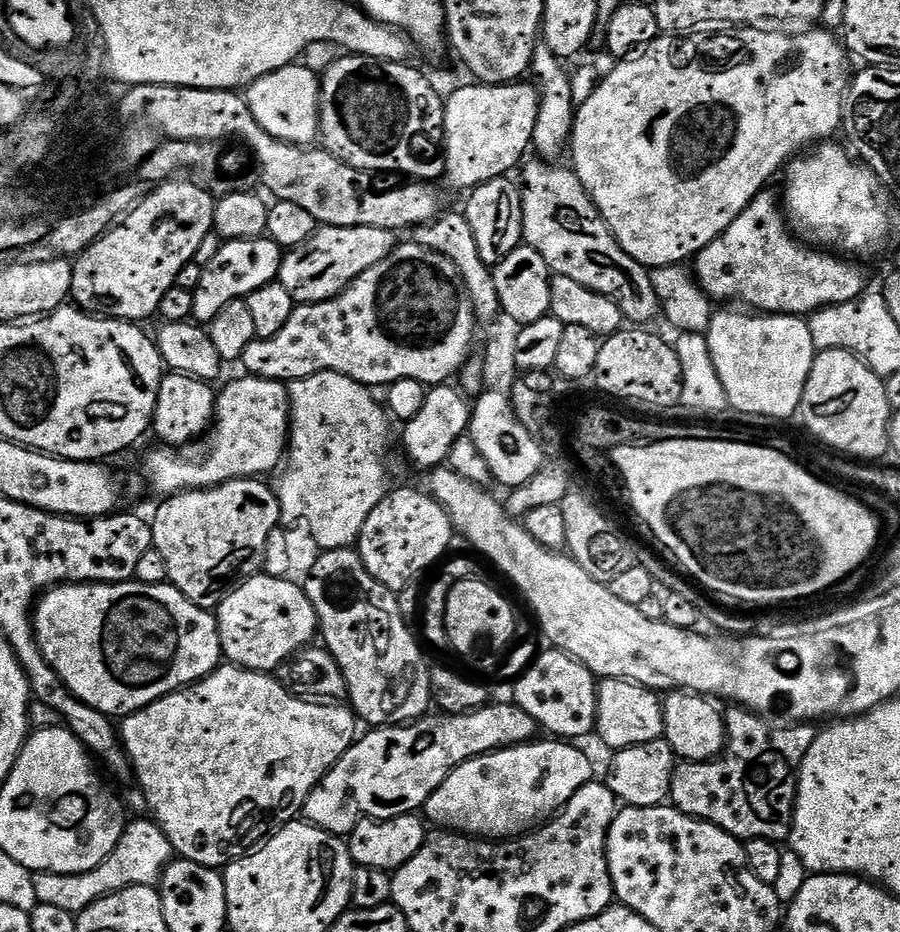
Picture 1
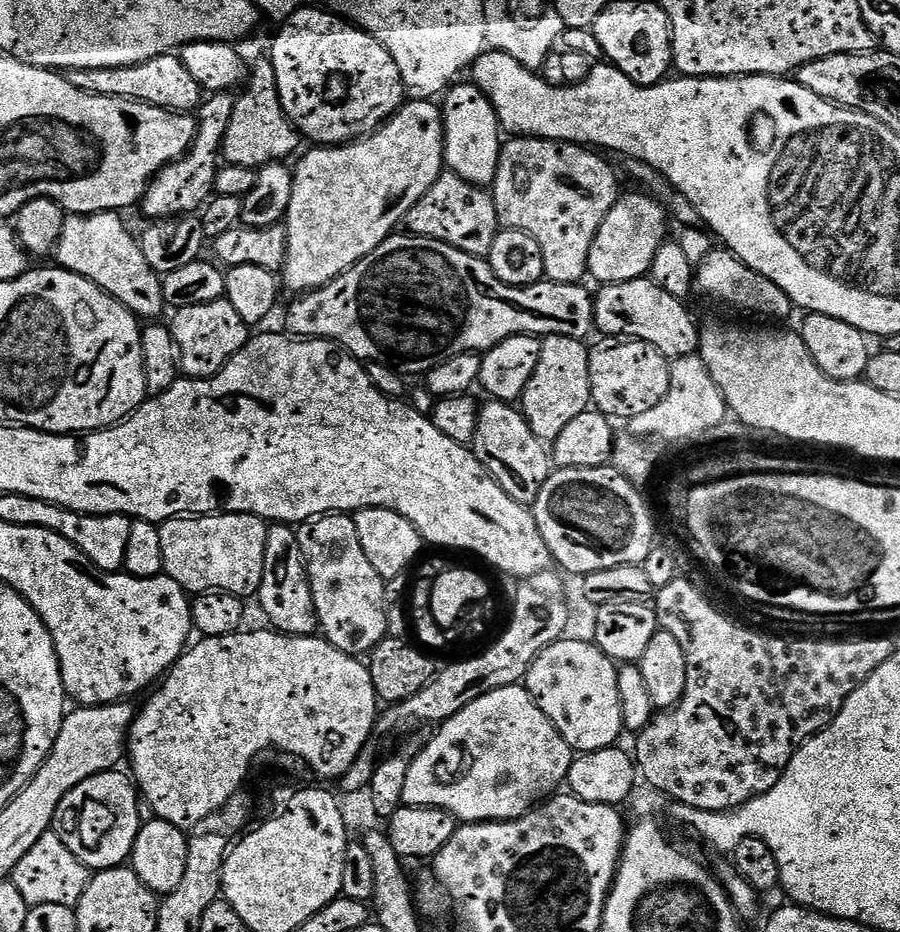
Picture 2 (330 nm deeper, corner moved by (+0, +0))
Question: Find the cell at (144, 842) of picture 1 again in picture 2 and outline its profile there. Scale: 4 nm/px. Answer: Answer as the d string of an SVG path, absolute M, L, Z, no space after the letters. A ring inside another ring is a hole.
M49 830L38 838L30 851L22 857L22 862L14 866L10 881L18 888L30 906L70 906L75 908L86 890L90 879L90 869L67 848L55 830Z

